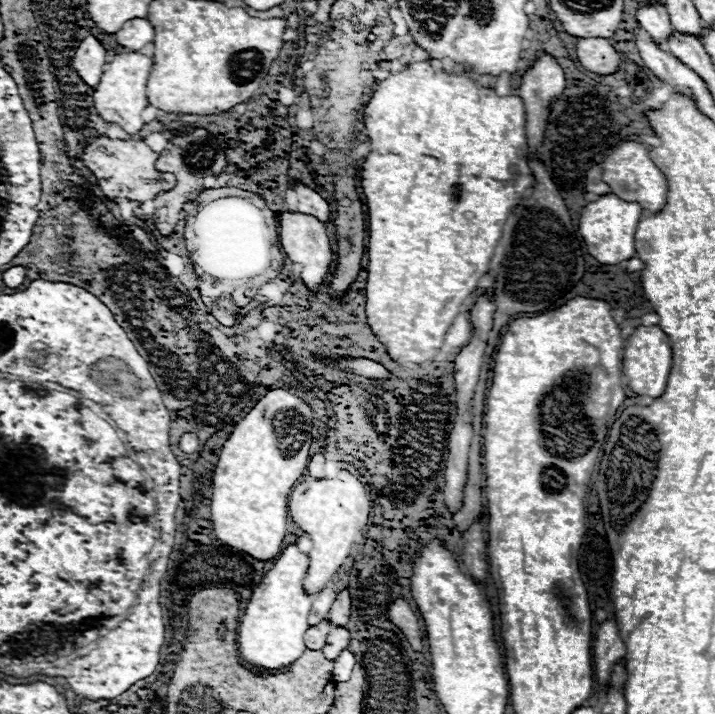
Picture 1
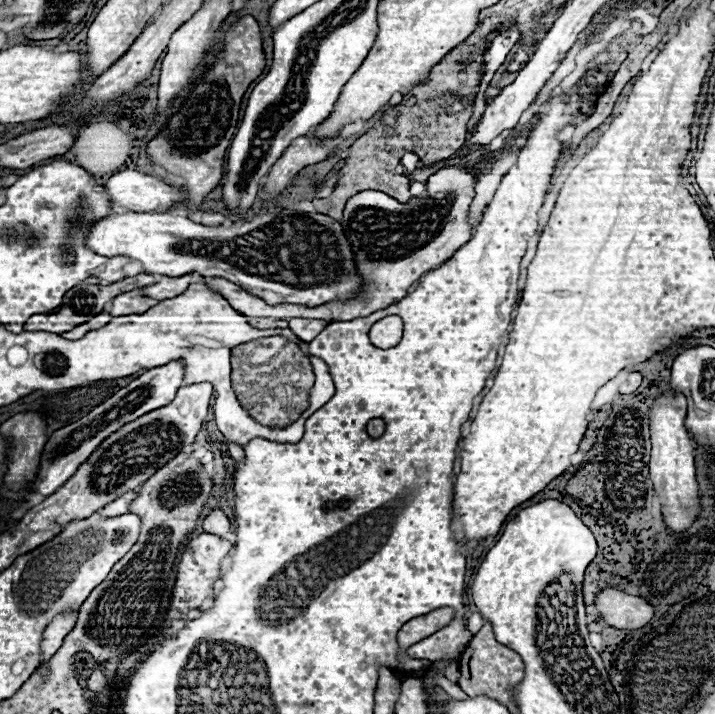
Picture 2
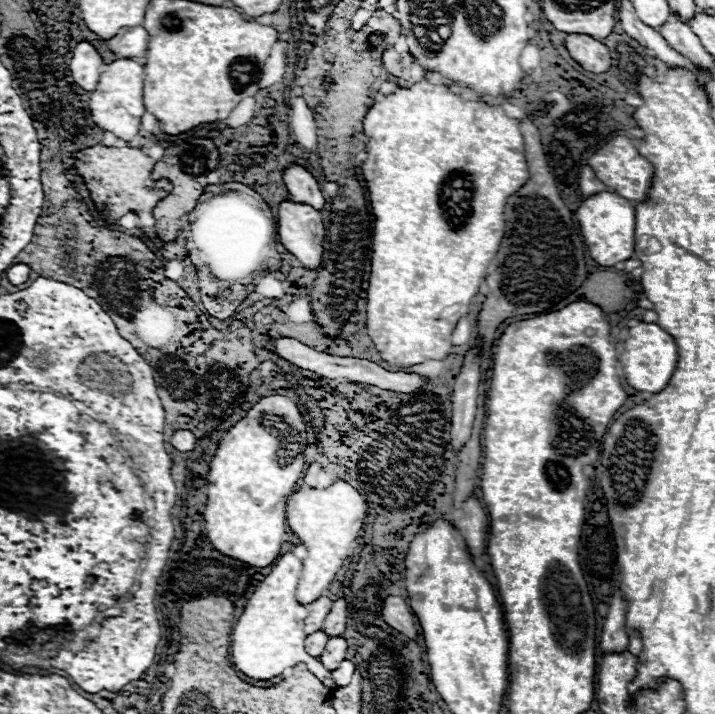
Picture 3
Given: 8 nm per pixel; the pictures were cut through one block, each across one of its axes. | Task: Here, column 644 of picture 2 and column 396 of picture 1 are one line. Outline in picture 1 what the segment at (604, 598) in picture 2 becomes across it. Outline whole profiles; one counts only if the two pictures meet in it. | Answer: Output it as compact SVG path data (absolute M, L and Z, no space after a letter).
M394 600L394 604L390 604L388 618L390 618L390 622L394 622L406 634L408 642L412 644L412 648L416 652L424 650L424 632L422 632L418 616L414 614L414 610L410 608L408 602Z

